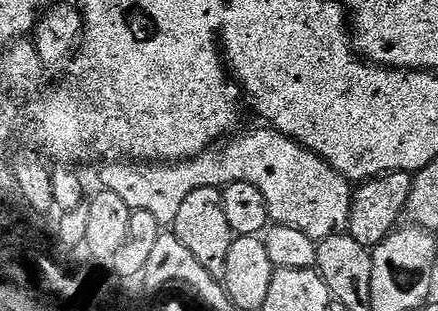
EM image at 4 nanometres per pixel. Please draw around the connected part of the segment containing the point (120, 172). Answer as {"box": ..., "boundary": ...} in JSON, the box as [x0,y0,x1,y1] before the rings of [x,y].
{"box":[99,129,353,241],"boundary":[[[274,129],[266,130],[251,131],[248,135],[236,134],[180,163],[131,161],[126,164],[128,167],[118,167],[115,164],[118,162],[104,162],[107,164],[99,171],[102,190],[117,193],[131,212],[144,211],[157,217],[159,224],[171,225],[177,217],[177,209],[181,209],[181,201],[194,190],[206,187],[222,189],[237,181],[246,181],[261,192],[261,197],[265,197],[271,223],[301,229],[317,241],[344,232],[353,194],[350,180],[289,136]]]}

